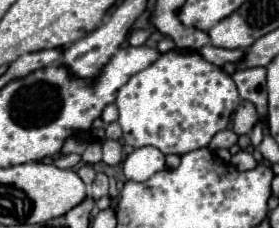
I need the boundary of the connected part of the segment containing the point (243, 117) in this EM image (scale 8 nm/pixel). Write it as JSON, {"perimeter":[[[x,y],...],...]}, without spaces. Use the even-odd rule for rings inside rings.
{"perimeter":[[[248,101],[240,103],[240,107],[236,109],[234,117],[232,117],[232,129],[236,135],[248,135],[252,131],[252,127],[256,125],[258,121],[258,113],[256,113],[256,107]]]}

